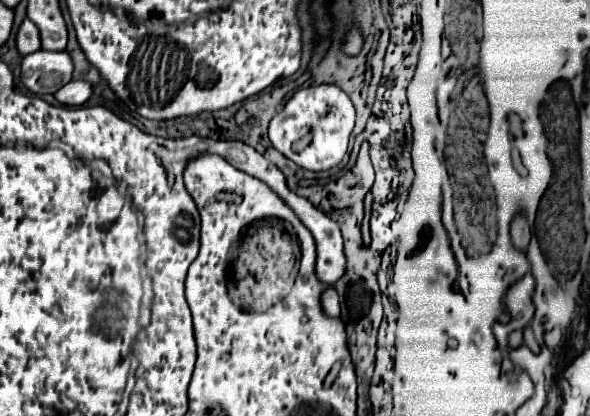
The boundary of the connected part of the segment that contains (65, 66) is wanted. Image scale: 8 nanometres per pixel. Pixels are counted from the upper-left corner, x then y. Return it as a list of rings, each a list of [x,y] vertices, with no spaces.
[[[35,51],[21,61],[21,83],[37,95],[55,93],[71,81],[73,63],[65,51]]]

